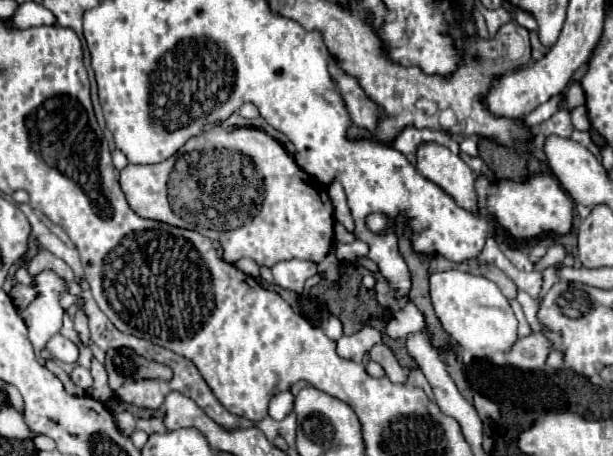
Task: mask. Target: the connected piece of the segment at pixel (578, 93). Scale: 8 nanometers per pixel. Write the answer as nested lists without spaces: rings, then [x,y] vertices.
[[[580,81],[572,83],[570,89],[568,89],[568,109],[572,109],[572,107],[584,103],[584,99],[586,99],[586,97],[584,97],[584,89],[582,89]]]

